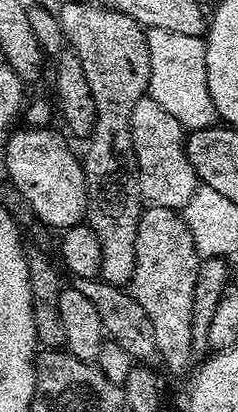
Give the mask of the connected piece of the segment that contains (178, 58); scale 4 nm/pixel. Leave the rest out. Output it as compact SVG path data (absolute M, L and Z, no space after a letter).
M151 28L145 31L149 46L150 83L148 96L160 103L186 130L204 129L217 119L212 96L209 95L206 42L195 36Z

